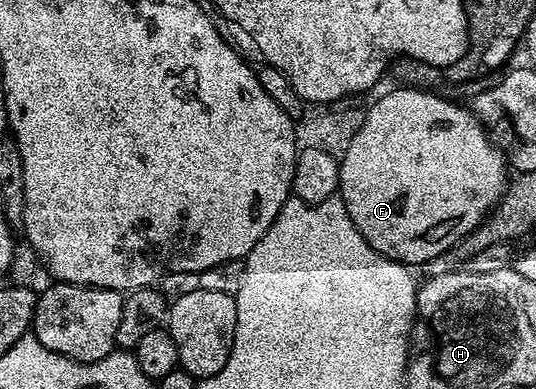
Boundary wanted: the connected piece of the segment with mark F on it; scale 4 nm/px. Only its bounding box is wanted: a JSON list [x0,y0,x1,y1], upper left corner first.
[338,90,510,268]

